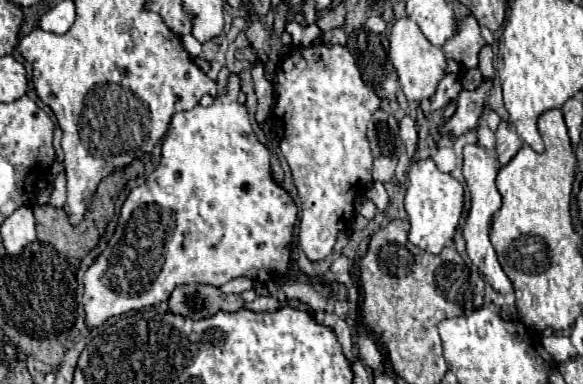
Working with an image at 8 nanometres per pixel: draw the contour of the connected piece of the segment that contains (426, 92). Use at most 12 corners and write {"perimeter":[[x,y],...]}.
{"perimeter":[[410,18],[392,24],[388,56],[406,98],[430,98],[446,56]]}

